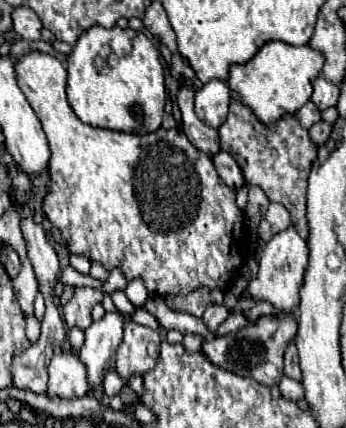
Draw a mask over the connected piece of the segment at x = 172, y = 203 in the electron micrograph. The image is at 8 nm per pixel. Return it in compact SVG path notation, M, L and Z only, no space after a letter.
M30 52L18 58L16 74L18 86L40 118L50 144L50 192L44 196L44 212L60 230L66 248L100 262L106 270L122 270L128 282L142 278L150 296L184 296L196 288L228 290L230 278L244 262L244 212L234 212L236 192L220 180L212 158L196 150L180 128L156 130L152 144L148 136L84 124L66 100L66 70L50 54Z

